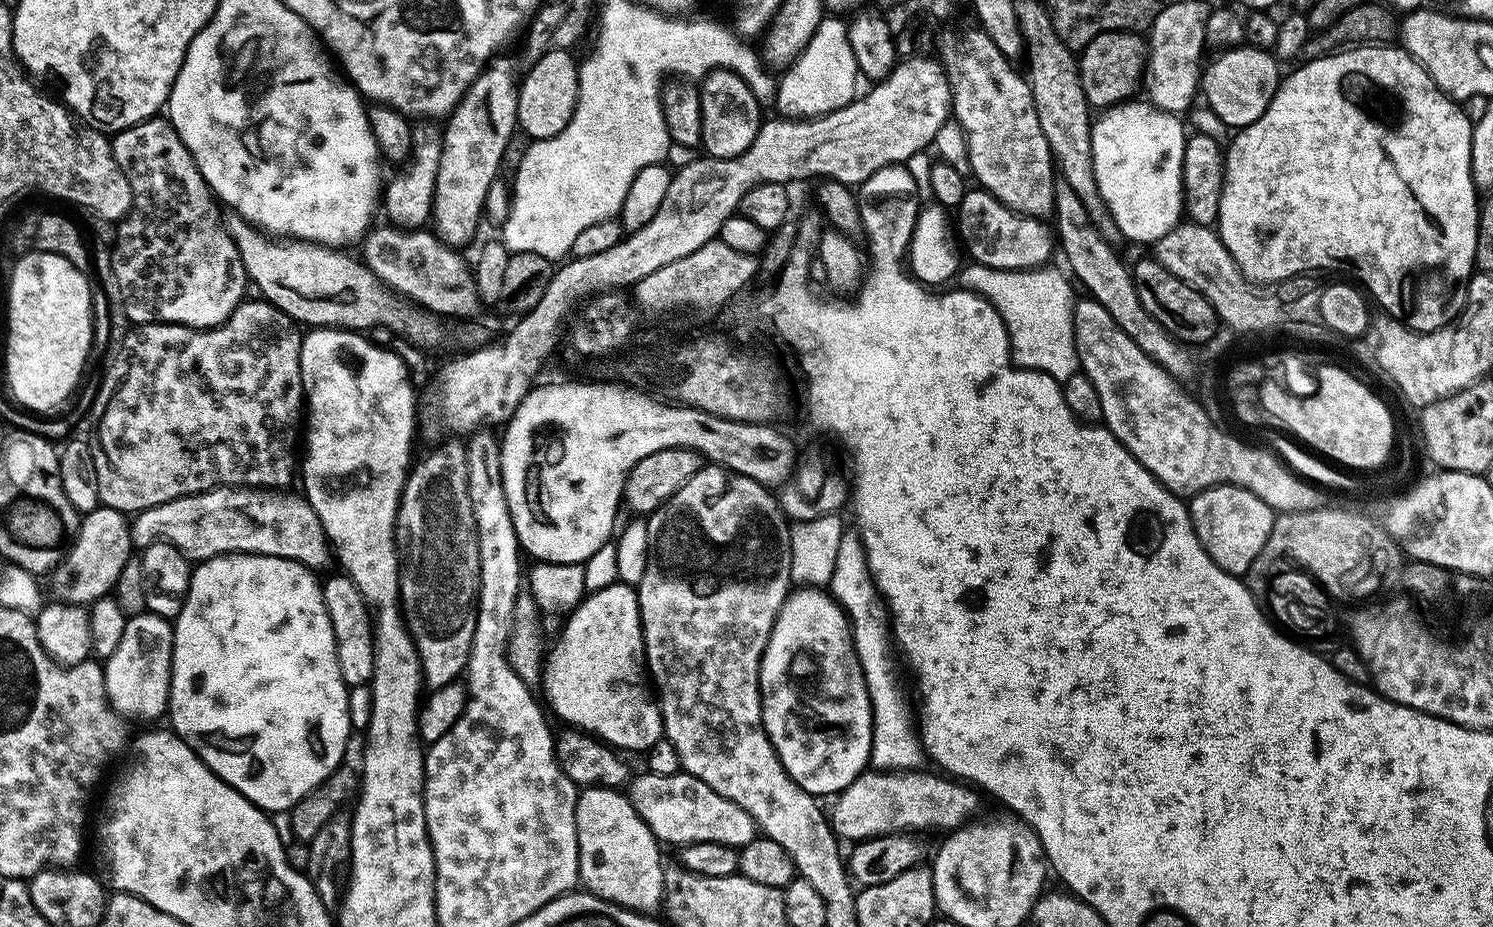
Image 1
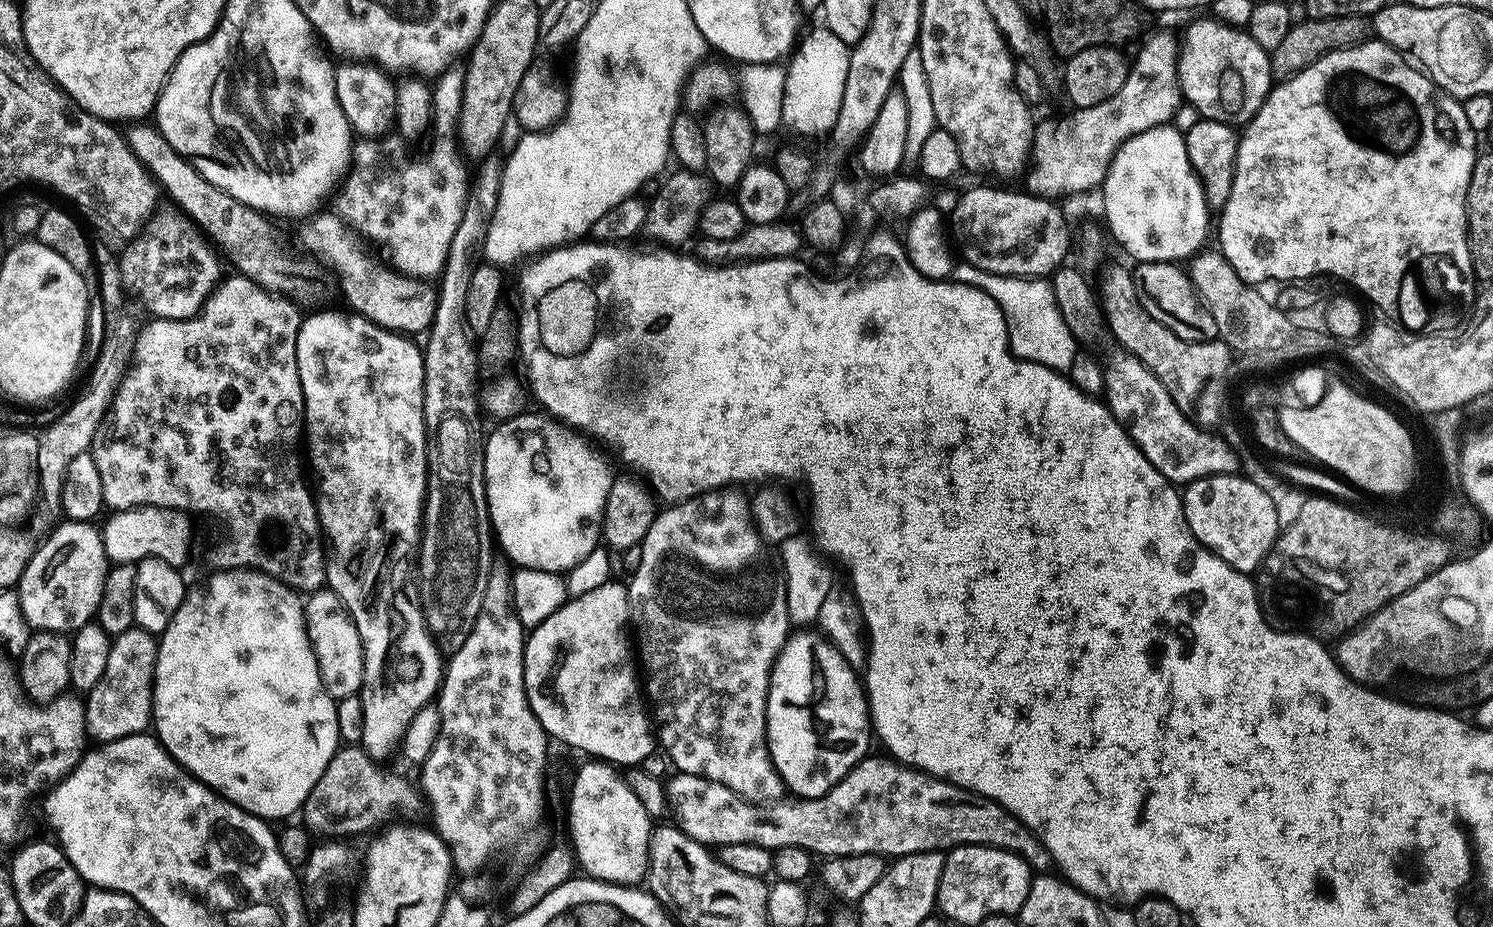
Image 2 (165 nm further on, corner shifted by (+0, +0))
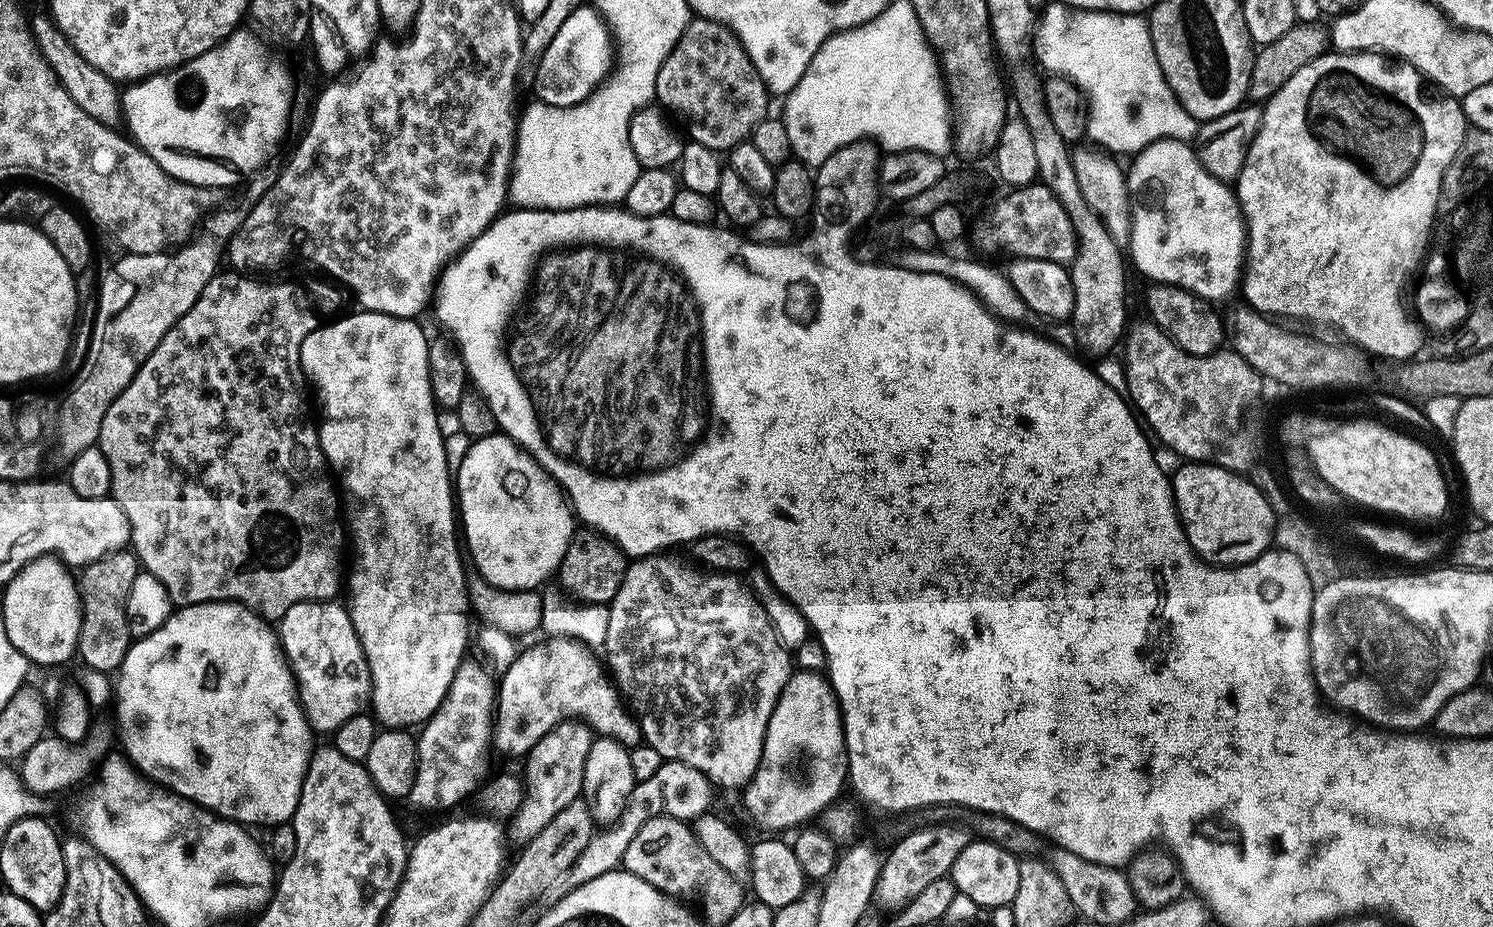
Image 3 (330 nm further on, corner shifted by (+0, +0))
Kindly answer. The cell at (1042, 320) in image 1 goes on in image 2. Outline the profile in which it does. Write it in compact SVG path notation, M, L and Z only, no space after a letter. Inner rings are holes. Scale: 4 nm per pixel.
M960 262L955 265L954 280L955 283L968 284L971 288L985 292L992 299L999 315L1000 312L1004 315L1002 324L1008 333L1008 346L1017 361L1041 364L1050 372L1071 373L1078 341L1058 310L1052 285L1047 279L995 276L978 270L972 264Z

